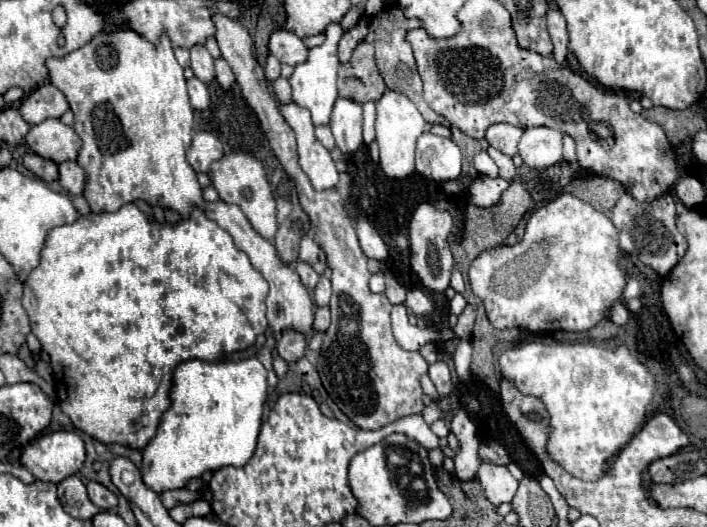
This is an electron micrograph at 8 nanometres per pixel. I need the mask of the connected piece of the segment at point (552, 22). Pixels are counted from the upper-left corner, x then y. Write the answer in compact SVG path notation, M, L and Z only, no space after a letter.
M551 6L551 10L547 12L547 28L549 28L549 34L551 34L551 40L553 40L553 58L563 64L565 62L565 56L567 56L567 44L569 44L569 34L567 34L567 22L565 22L565 16L561 14L559 8Z

